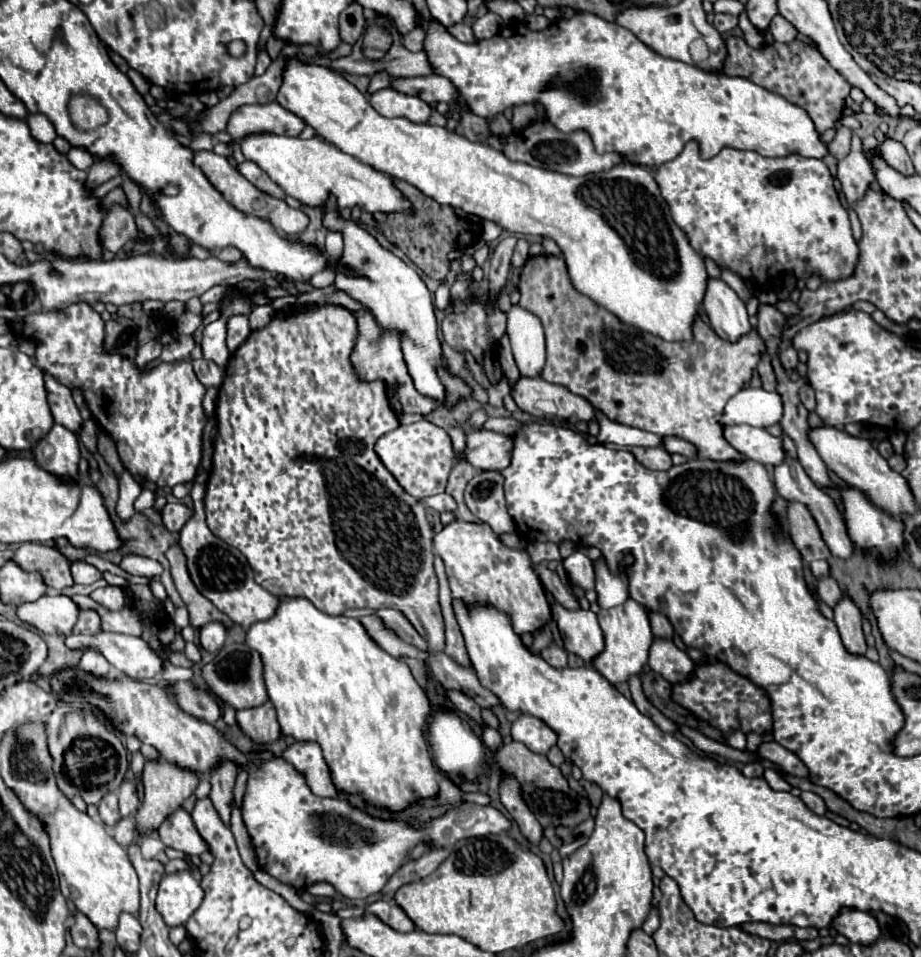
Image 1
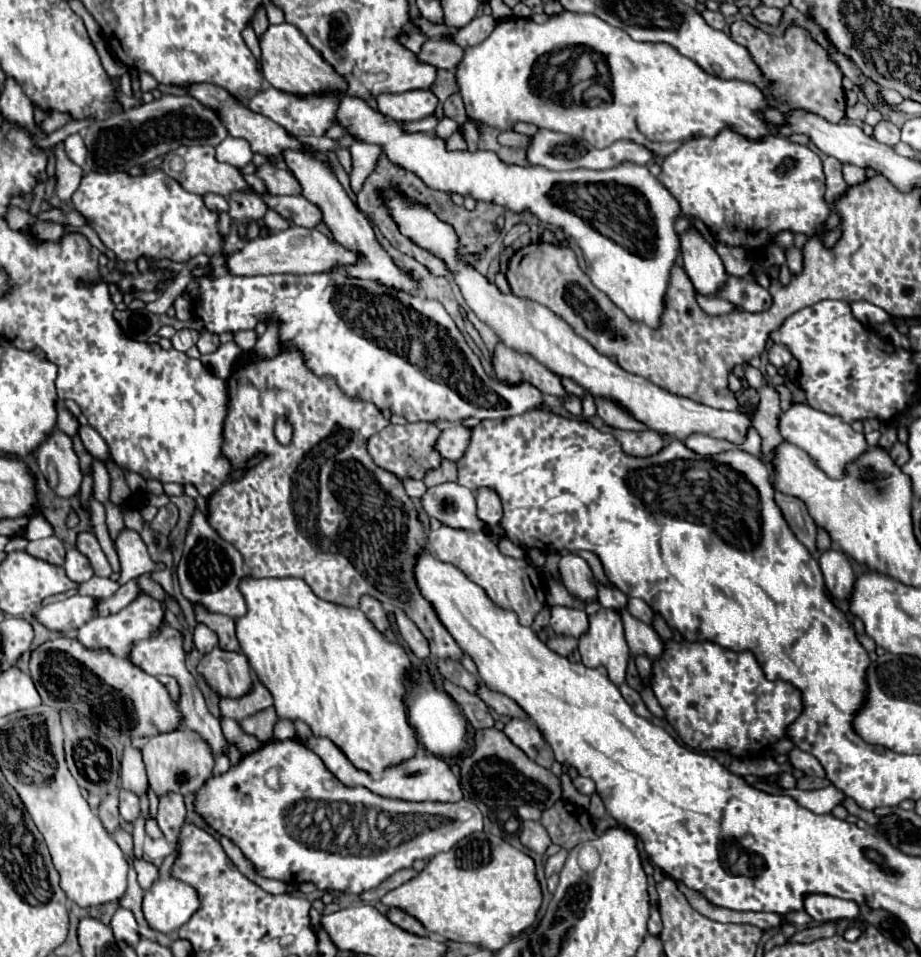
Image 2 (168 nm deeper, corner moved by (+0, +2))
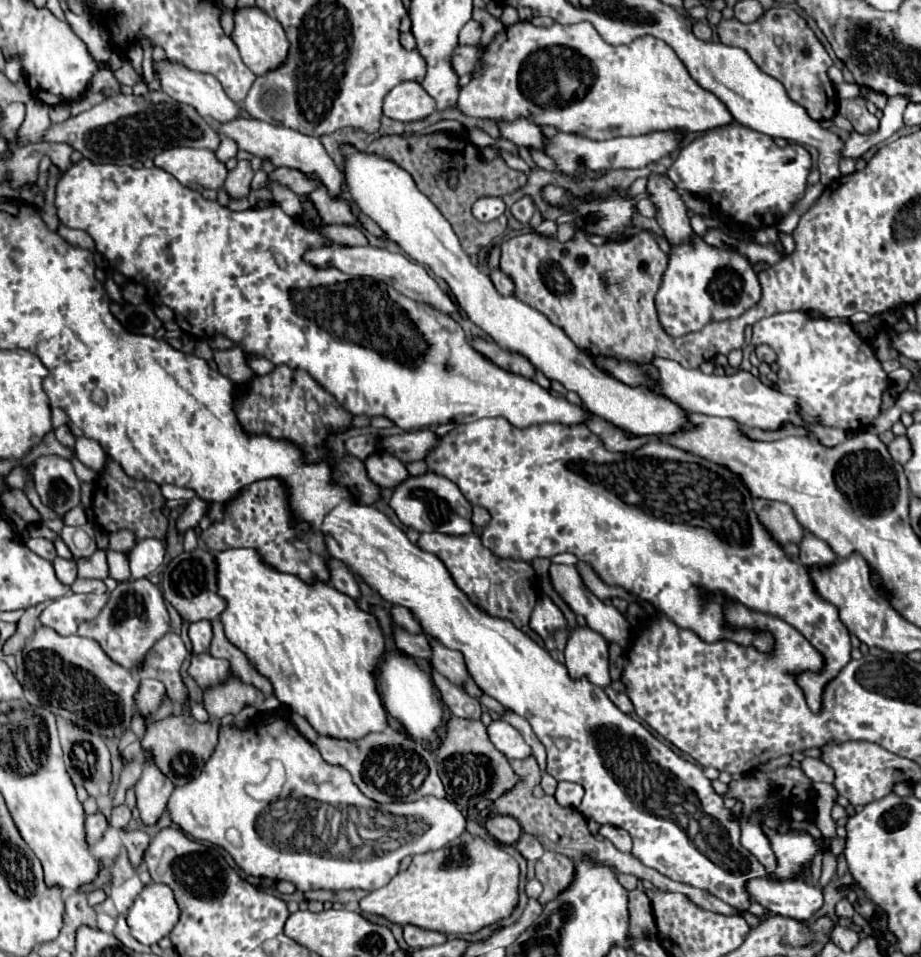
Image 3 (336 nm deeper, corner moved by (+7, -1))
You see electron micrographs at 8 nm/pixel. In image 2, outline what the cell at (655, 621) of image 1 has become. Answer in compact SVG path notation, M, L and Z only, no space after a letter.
M629 599L627 607L629 607L629 613L631 613L633 617L637 617L639 621L643 621L643 623L651 623L651 619L653 619L653 611L651 611L651 607L649 607L643 599Z

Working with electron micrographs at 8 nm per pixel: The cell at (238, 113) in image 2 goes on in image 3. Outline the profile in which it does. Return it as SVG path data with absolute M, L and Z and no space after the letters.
M164 60L160 64L160 80L162 80L162 92L170 94L176 102L192 106L202 118L212 118L216 124L226 124L226 122L232 122L232 120L242 116L240 106L224 94L220 82L210 74L192 72L192 70L186 70L184 66L178 66L178 64Z

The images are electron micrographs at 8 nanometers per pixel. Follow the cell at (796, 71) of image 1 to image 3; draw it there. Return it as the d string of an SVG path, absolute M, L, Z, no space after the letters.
M772 8L754 24L736 24L736 18L720 20L718 36L722 44L746 50L758 68L780 80L788 96L804 106L814 120L832 120L836 116L836 88L826 74L826 70L832 66L832 58L808 28L804 18L800 18L794 10Z

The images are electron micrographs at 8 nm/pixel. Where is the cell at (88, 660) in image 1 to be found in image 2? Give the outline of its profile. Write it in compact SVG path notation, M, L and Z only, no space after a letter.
M141 591L137 595L137 599L133 603L129 603L127 607L123 607L119 613L113 613L107 617L93 617L91 621L87 621L83 627L79 627L77 639L89 649L107 647L117 657L125 657L133 649L133 641L149 639L153 631L161 631L163 623L165 623L165 611L163 611L161 603L155 597L151 597L149 593Z

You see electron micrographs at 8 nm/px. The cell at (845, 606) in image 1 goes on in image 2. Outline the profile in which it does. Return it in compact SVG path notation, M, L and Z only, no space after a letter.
M829 549L821 553L819 565L831 597L837 601L845 601L851 595L851 589L855 583L855 575L847 561L847 555L839 549Z

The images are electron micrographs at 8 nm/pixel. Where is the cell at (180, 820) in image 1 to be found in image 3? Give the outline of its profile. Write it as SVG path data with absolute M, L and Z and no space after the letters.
M154 762L144 764L142 778L136 784L138 812L146 826L154 826L160 816L166 812L168 798L172 796L172 782L154 766Z

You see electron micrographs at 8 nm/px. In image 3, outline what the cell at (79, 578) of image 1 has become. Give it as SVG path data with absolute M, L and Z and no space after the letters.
M56 558L54 560L54 570L56 576L62 584L72 584L78 578L78 564L74 560L66 560L66 558Z

